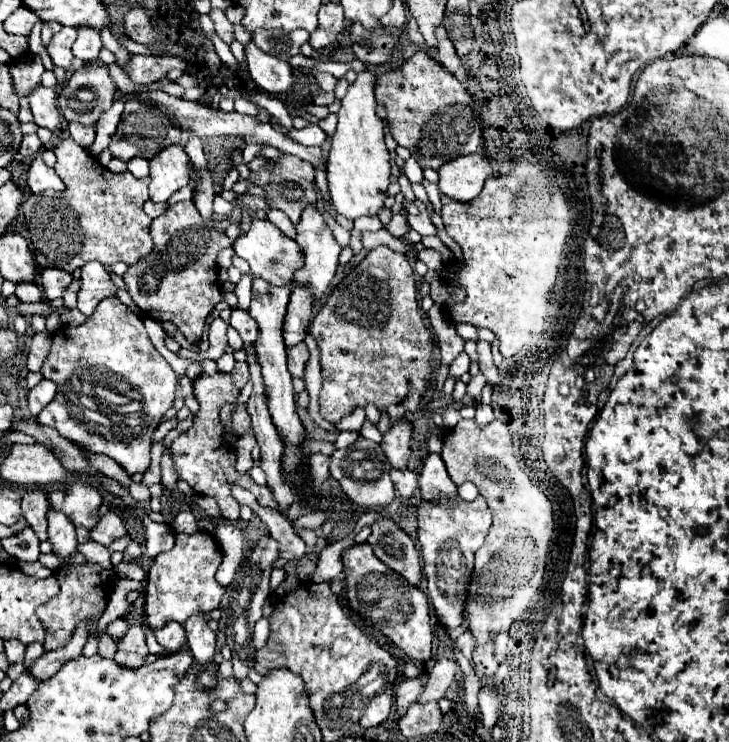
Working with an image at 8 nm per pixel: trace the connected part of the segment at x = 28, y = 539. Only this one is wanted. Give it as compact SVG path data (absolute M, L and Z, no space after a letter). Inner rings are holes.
M26 526L22 532L2 540L4 550L10 556L14 556L18 560L24 560L24 562L36 562L38 560L38 556L40 556L38 544L40 544L40 540L38 540L38 536L34 534L34 530L30 526Z

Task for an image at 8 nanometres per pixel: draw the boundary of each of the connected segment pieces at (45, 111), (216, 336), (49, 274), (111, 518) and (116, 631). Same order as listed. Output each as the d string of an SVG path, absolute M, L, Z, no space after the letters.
M36 86L28 96L30 110L34 114L34 122L48 130L60 126L60 112L56 108L56 90L46 86Z
M216 316L216 318L210 322L210 328L208 328L208 342L210 342L210 348L208 348L208 352L204 354L204 358L218 360L218 358L226 352L226 346L228 346L226 330L228 330L228 324L226 324L222 318Z
M54 268L42 270L42 288L44 288L44 296L48 300L60 298L64 294L64 290L70 286L70 282L72 282L72 274L68 274L64 270L54 270Z
M112 510L112 512L106 512L98 526L94 526L94 530L90 532L90 538L102 546L110 546L114 540L122 538L128 534L128 528L126 528L126 522Z
M118 618L114 622L108 624L108 636L114 638L114 642L120 642L128 632L128 620L126 618Z

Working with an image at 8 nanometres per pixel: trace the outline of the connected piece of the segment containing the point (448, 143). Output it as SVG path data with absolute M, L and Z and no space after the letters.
M424 50L378 74L376 100L384 104L394 140L408 148L422 168L438 170L458 156L478 152L482 146L482 126L472 94Z

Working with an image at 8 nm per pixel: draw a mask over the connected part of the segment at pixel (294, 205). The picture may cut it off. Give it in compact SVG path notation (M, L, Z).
M284 154L280 160L276 160L278 168L274 172L266 172L264 166L258 170L258 172L252 172L250 174L250 182L262 186L266 190L266 196L268 196L268 204L270 208L280 208L282 212L288 214L288 218L298 224L300 222L300 216L302 216L302 210L308 206L308 204L316 204L318 202L318 192L316 192L316 184L314 184L314 166L302 158L296 158L296 156L290 156L290 154Z

